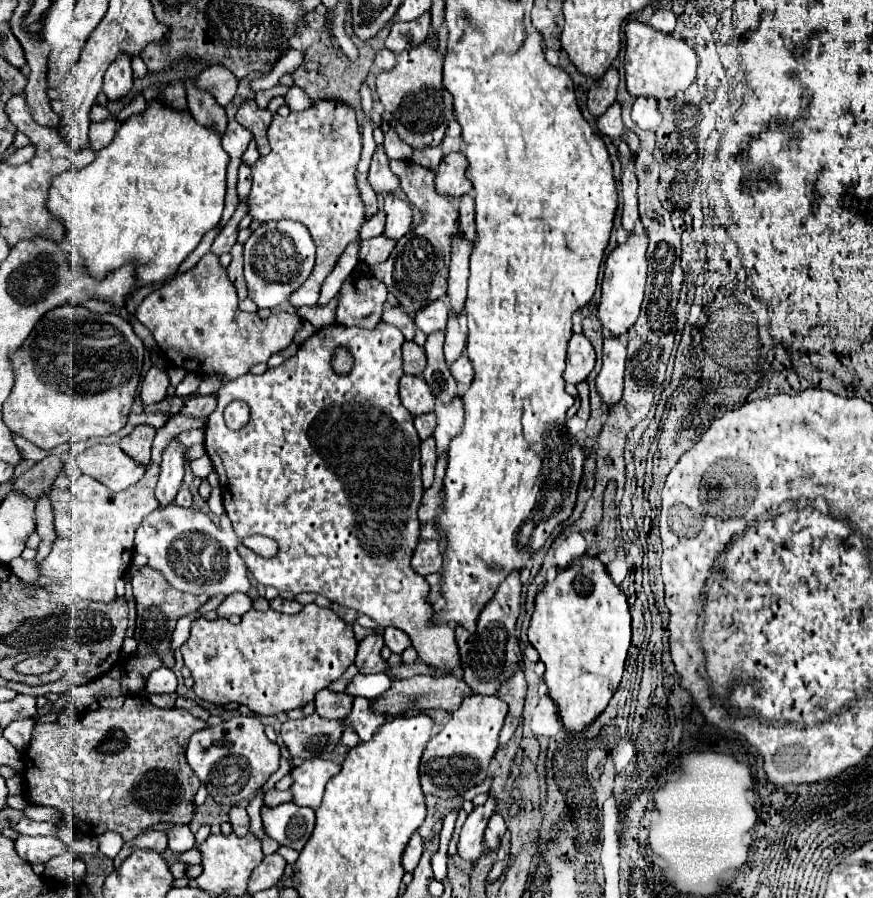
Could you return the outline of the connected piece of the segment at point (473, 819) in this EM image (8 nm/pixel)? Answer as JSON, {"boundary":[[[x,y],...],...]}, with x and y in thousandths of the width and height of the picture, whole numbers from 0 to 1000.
{"boundary":[[[560,886],[558,893],[553,898],[546,898],[540,909],[535,911],[535,915],[530,918],[530,924],[528,924],[528,935],[526,935],[526,942],[523,942],[523,951],[544,962],[553,947],[556,947],[556,940],[553,940],[553,927],[556,927],[556,920],[558,920],[558,913],[560,909],[567,904],[569,900],[569,889]]]}

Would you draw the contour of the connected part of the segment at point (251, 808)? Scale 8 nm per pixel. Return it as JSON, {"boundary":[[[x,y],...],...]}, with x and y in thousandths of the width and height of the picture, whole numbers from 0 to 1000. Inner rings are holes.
{"boundary":[[[297,880],[290,891],[285,893],[283,898],[283,904],[288,909],[288,927],[294,931],[294,933],[301,933],[301,920],[299,920],[299,900],[301,900],[301,882]]]}

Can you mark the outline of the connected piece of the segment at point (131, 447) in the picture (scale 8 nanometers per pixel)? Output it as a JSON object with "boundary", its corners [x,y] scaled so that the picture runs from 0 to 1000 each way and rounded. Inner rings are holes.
{"boundary":[[[162,472],[148,486],[143,486],[136,492],[136,497],[157,517],[168,519],[173,514],[173,492],[175,492],[175,488],[178,488],[178,477]]]}

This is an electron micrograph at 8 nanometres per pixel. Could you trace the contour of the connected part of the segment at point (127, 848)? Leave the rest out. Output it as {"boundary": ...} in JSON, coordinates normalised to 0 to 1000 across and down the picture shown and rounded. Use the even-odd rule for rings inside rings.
{"boundary":[[[166,927],[166,929],[159,929],[157,933],[148,935],[141,940],[139,949],[132,953],[132,967],[139,964],[139,960],[152,949],[152,947],[159,947],[159,944],[166,944],[166,947],[178,947],[178,949],[187,949],[191,944],[191,935],[189,935],[189,929],[187,927]]]}

